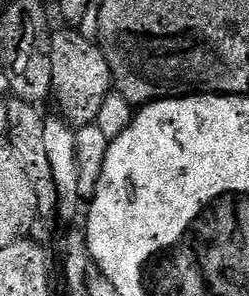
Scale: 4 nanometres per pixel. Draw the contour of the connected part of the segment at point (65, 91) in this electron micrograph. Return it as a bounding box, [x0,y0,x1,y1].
[49,30,114,129]

